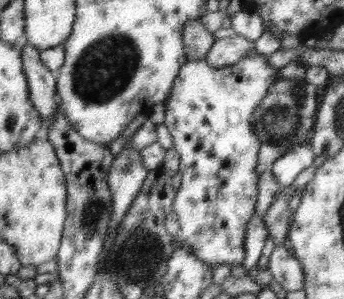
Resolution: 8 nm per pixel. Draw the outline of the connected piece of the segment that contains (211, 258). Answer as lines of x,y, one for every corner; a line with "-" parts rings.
261,54
251,55
251,57
245,57
241,61
222,68
211,67
207,61
203,60
191,60
186,61
183,67
179,70
175,81
173,82
170,96
165,101
165,122
171,137
173,137
173,149
179,153
180,166
179,170
182,175
181,185
176,191
175,199
173,199
173,212
177,214
177,220
179,220
179,231
172,237
174,241
175,249
185,248
189,246
193,253
199,260
203,260
203,263
209,264
213,267
213,264
227,264
230,267
235,267
243,263
245,257
245,249
243,249
243,239
247,231
247,222
251,218
256,209
256,199
258,196
258,183
259,176
255,173
255,166
257,166
257,160
259,155
259,141
257,141
257,135
255,135
255,129
251,125
251,114
260,105
263,97
267,94
270,86
273,82
281,79
279,77
279,68
271,67
267,65
267,59

